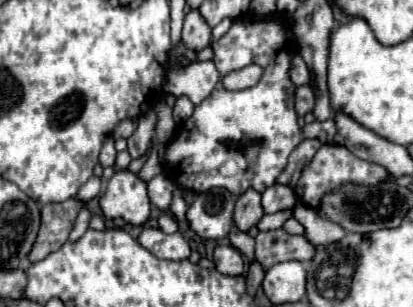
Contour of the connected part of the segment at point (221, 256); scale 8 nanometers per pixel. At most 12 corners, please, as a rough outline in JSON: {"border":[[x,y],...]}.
{"border":[[216,247],[216,269],[228,277],[244,275],[236,247]]}

